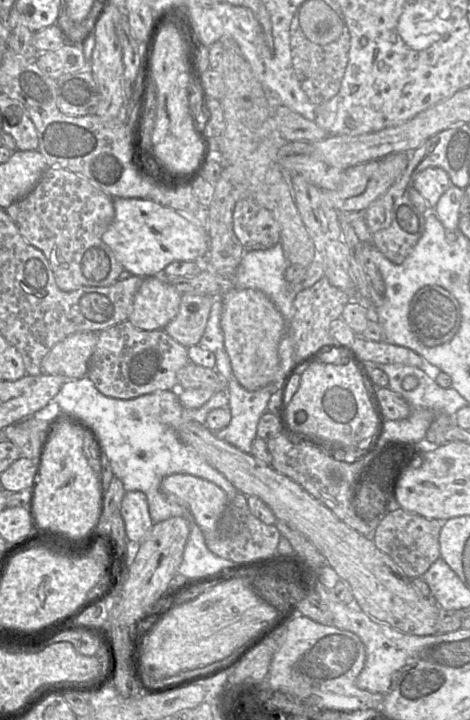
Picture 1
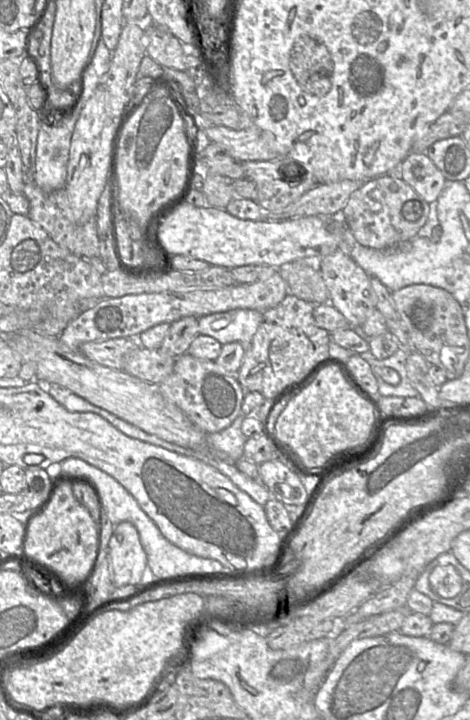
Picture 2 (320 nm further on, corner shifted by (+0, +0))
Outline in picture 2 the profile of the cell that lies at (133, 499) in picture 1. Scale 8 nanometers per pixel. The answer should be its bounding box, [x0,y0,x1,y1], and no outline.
[108,521,147,588]

